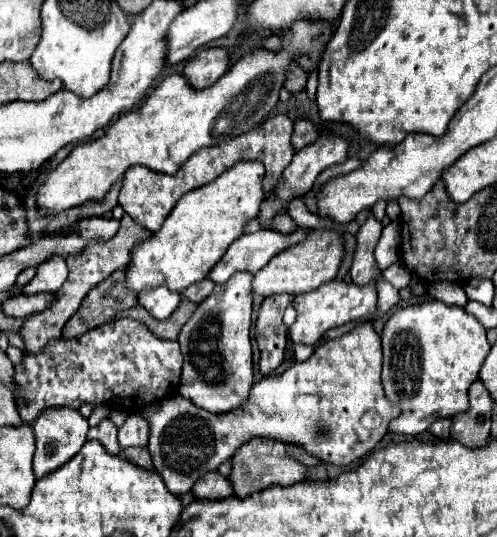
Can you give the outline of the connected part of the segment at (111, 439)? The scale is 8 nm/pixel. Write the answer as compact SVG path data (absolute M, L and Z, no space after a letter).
M106 418L96 428L90 428L88 440L98 440L110 454L118 456L118 454L122 454L122 448L120 448L120 444L116 440L116 432L118 432L118 428Z

